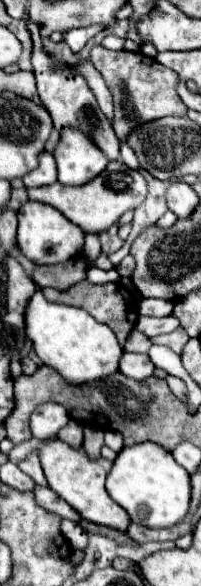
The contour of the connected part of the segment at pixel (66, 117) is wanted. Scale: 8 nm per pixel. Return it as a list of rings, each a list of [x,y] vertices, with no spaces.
[[[30,21],[30,33],[32,33],[32,39],[34,39],[34,53],[32,53],[32,65],[34,65],[34,75],[36,75],[36,85],[38,85],[38,95],[40,95],[40,101],[46,105],[46,109],[50,111],[52,115],[52,121],[54,121],[54,127],[62,133],[62,129],[66,127],[76,127],[80,129],[82,133],[86,133],[104,153],[110,161],[116,161],[118,155],[120,155],[120,141],[116,139],[114,131],[112,131],[112,125],[110,121],[106,119],[106,115],[102,115],[96,99],[94,99],[94,93],[90,91],[90,87],[86,85],[86,81],[82,79],[82,75],[74,73],[74,71],[68,71],[64,67],[62,61],[54,59],[54,57],[48,57],[44,51],[42,51],[42,45],[40,45],[40,33],[38,33],[38,27]]]

